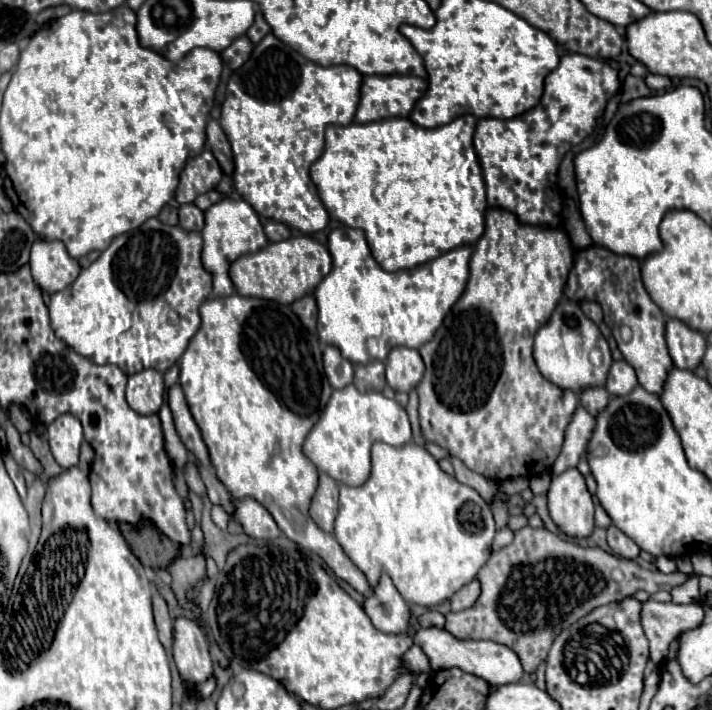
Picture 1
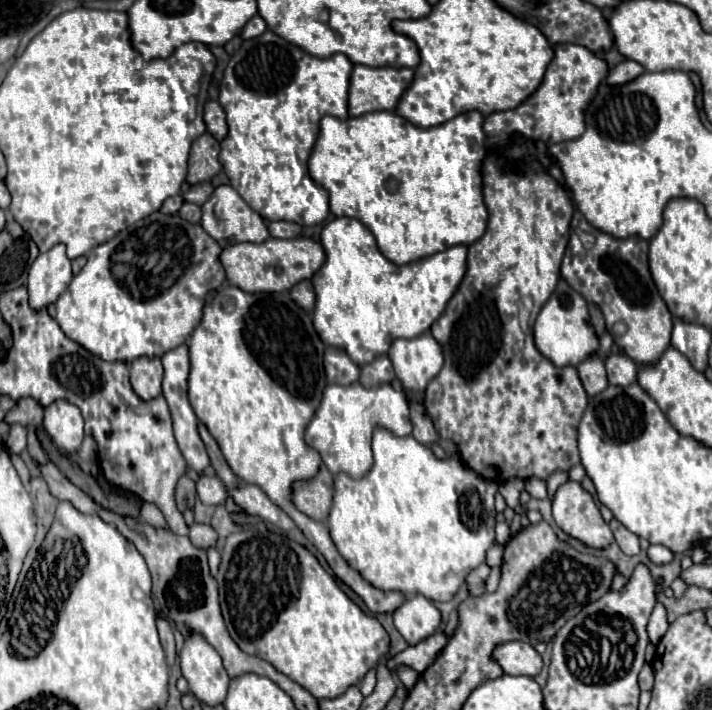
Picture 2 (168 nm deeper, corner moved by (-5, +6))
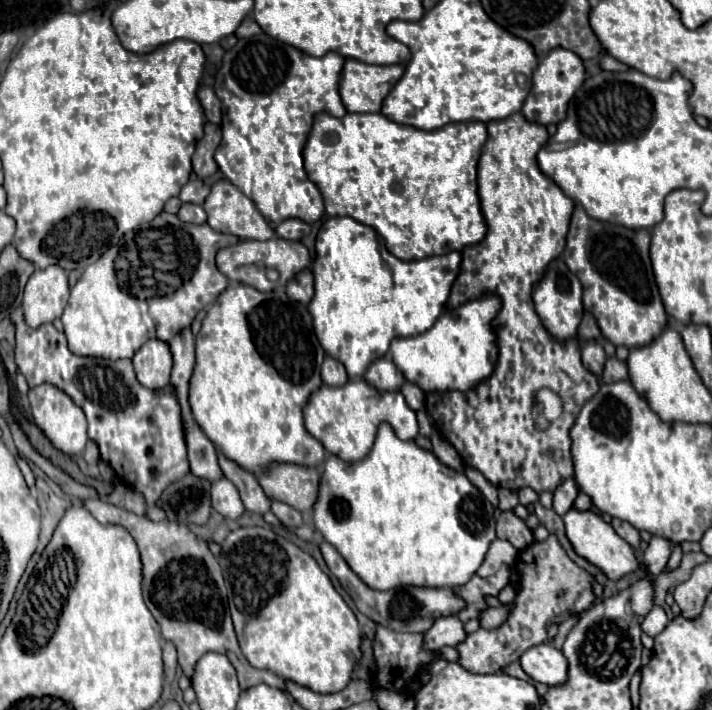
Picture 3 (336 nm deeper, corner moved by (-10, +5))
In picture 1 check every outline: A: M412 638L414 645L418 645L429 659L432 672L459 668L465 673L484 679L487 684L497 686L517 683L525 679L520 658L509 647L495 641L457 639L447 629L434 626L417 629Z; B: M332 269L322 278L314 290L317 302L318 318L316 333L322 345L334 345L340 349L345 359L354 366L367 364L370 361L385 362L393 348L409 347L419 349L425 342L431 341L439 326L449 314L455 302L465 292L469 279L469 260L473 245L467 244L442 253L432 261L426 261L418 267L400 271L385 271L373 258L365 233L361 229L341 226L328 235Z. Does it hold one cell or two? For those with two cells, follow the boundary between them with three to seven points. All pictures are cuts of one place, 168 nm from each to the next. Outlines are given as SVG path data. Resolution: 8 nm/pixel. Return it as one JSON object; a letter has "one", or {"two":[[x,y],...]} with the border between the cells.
{"A":"one","B":"one"}

